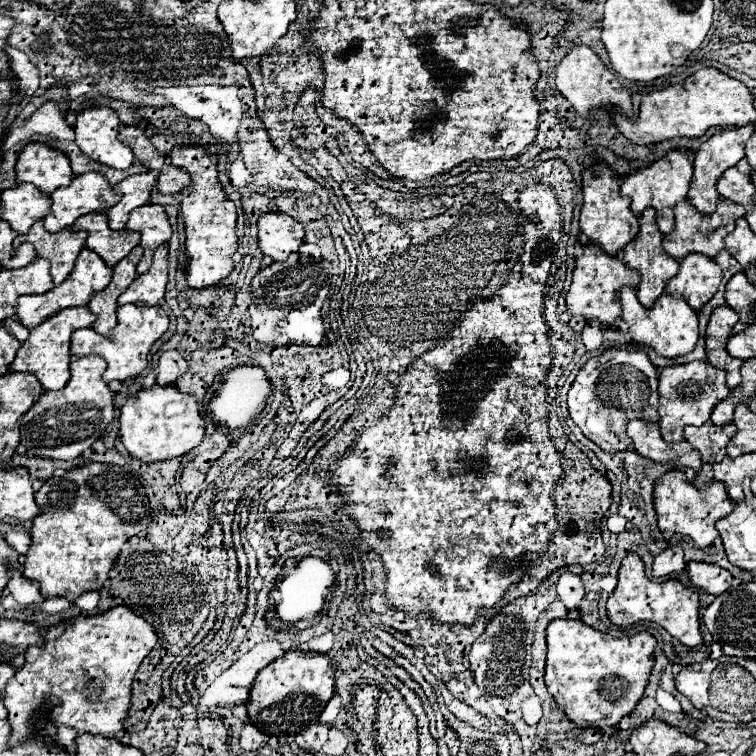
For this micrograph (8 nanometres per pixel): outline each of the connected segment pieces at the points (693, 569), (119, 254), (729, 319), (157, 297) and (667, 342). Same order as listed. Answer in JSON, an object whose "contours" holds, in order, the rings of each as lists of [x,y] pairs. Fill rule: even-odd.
{"contours":[[[[689,562],[687,564],[687,572],[689,572],[689,580],[695,588],[703,588],[707,594],[719,596],[725,590],[731,588],[731,580],[733,576],[717,566],[717,564],[707,564],[707,562]]],[[[107,210],[103,212],[91,212],[81,218],[77,218],[75,226],[79,230],[87,230],[87,244],[85,248],[91,248],[97,252],[109,268],[113,268],[119,260],[123,260],[137,244],[139,244],[139,232],[131,230],[111,230],[107,220]]],[[[719,306],[713,310],[709,324],[707,324],[707,334],[705,334],[705,350],[707,350],[707,360],[715,366],[725,370],[727,374],[727,386],[735,388],[741,382],[741,360],[731,358],[725,350],[727,338],[731,336],[733,326],[739,322],[739,316],[729,308],[729,306]]],[[[159,246],[153,264],[145,274],[139,274],[131,286],[119,296],[119,304],[143,304],[143,306],[157,306],[163,302],[165,286],[169,280],[169,262],[167,262],[167,246]]],[[[621,288],[619,294],[623,312],[621,318],[627,322],[629,326],[629,336],[631,340],[639,342],[639,344],[647,344],[651,346],[659,356],[665,358],[677,358],[677,356],[685,356],[689,354],[697,340],[699,340],[699,328],[697,328],[697,312],[687,304],[685,296],[673,296],[669,292],[663,292],[655,304],[651,308],[645,308],[635,294],[635,288]]]]}

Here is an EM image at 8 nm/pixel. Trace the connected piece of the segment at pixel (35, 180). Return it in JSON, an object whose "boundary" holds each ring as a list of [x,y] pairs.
{"boundary":[[[27,144],[17,160],[17,182],[35,184],[43,194],[53,194],[59,186],[67,186],[73,178],[69,158],[47,144]]]}

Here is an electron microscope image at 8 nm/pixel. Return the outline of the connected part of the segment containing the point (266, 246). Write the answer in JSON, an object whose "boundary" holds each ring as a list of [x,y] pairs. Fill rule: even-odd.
{"boundary":[[[269,212],[263,214],[257,222],[259,226],[259,248],[265,256],[271,256],[275,262],[287,260],[289,254],[297,252],[303,244],[303,226],[283,214],[283,212]]]}

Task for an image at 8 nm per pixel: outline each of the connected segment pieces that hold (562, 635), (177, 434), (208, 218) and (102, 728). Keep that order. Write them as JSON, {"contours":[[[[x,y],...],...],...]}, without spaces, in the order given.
{"contours":[[[[561,618],[547,626],[545,684],[575,726],[617,726],[639,704],[653,668],[657,640],[649,632],[613,638],[581,620]]],[[[155,384],[151,388],[141,388],[123,404],[119,424],[119,438],[127,452],[143,462],[159,462],[183,456],[199,446],[205,436],[205,420],[199,414],[197,398],[179,392],[177,386]]],[[[175,146],[169,152],[171,164],[185,168],[191,174],[191,184],[181,192],[181,212],[185,218],[187,232],[187,282],[191,288],[207,288],[219,284],[235,268],[233,254],[237,250],[237,210],[235,204],[225,196],[217,180],[217,154],[207,152],[203,146]]],[[[115,606],[109,608],[103,614],[97,616],[77,616],[67,628],[53,640],[45,640],[41,646],[31,646],[25,654],[25,666],[17,670],[17,674],[7,682],[5,690],[5,708],[9,710],[9,724],[13,728],[9,744],[17,744],[21,740],[31,738],[31,724],[33,724],[33,712],[43,704],[47,694],[55,694],[61,704],[51,708],[49,718],[55,722],[57,734],[55,742],[61,748],[69,748],[75,744],[75,738],[79,734],[101,734],[107,738],[113,738],[121,728],[123,720],[129,710],[129,698],[131,698],[131,682],[133,676],[143,662],[143,658],[155,648],[157,634],[155,628],[141,616],[137,616],[129,606]]]]}

